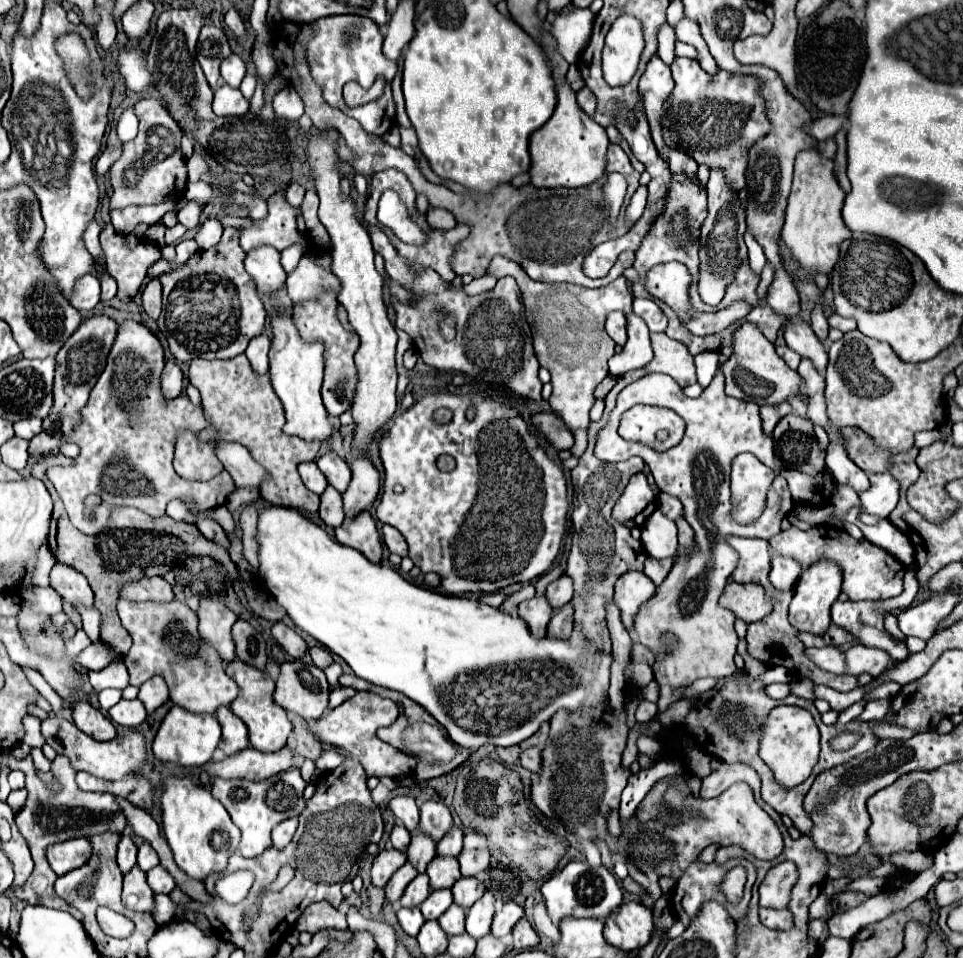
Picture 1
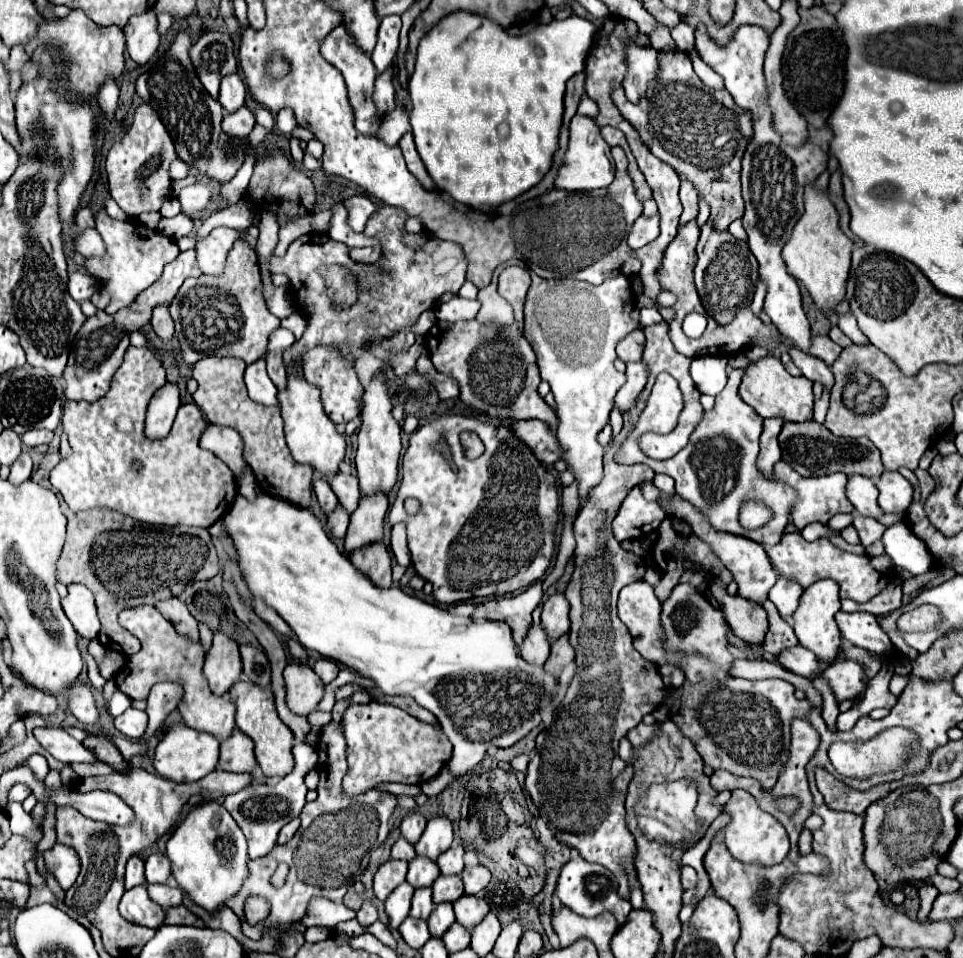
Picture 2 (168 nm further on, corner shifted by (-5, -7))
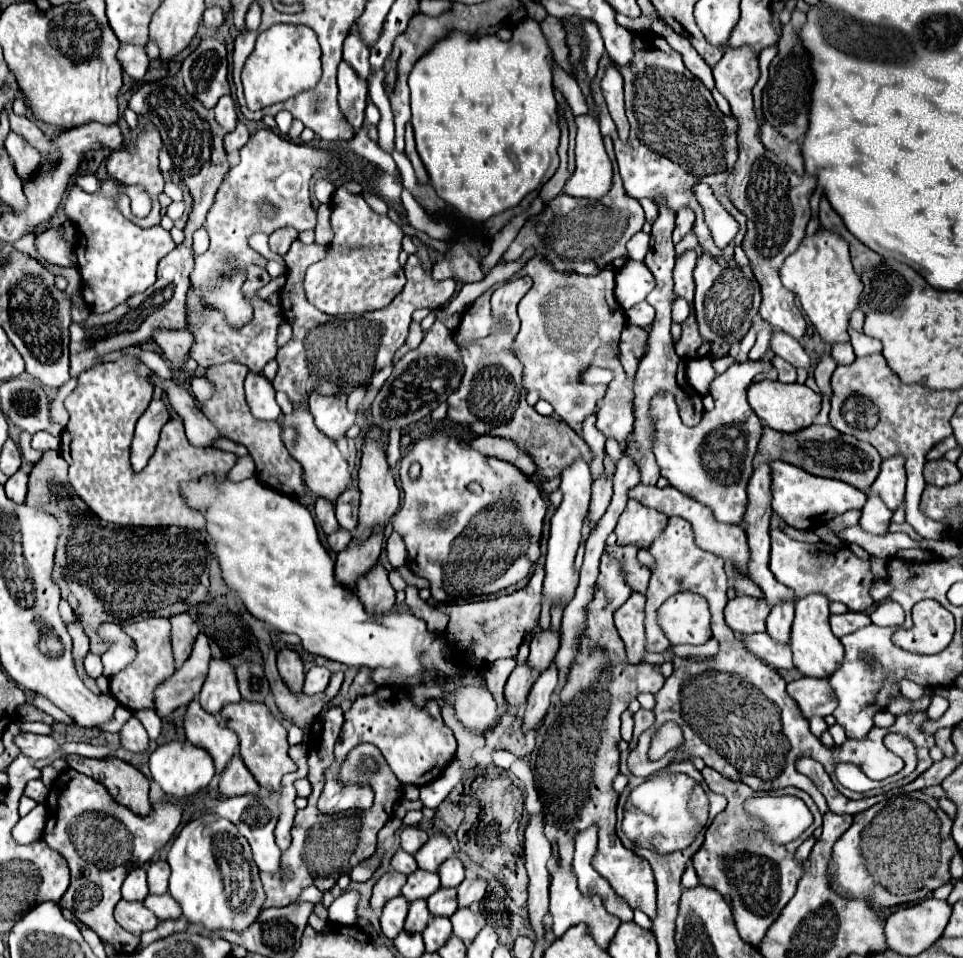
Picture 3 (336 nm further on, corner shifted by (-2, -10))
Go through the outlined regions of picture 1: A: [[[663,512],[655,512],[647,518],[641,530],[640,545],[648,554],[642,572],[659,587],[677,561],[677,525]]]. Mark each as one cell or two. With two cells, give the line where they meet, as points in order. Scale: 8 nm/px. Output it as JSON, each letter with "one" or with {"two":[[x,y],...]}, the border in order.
{"A":{"two":[[648,557],[662,558],[675,557]]}}

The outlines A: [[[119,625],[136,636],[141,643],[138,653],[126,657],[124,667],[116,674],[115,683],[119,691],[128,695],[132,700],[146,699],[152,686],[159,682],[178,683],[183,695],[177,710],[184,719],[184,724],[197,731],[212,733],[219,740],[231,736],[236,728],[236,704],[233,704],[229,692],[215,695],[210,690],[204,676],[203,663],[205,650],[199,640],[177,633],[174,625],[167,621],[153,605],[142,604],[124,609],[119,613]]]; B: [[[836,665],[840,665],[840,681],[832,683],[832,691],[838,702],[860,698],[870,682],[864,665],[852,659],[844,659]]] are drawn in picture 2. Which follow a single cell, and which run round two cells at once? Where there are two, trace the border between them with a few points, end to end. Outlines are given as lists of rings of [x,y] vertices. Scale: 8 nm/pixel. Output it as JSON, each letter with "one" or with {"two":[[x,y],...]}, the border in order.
{"A":"one","B":"one"}

